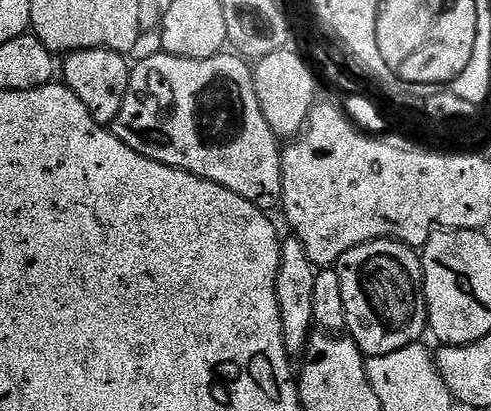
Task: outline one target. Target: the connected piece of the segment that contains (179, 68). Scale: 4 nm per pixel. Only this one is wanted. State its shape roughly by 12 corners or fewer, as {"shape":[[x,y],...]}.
{"shape":[[236,53],[136,63],[127,148],[266,212],[282,147]]}

